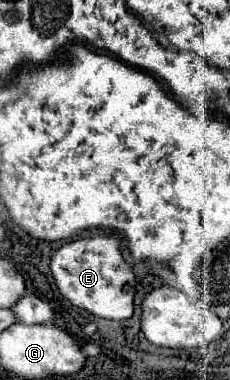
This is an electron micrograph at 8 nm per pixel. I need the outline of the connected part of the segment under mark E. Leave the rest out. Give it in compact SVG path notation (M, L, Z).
M94 235L62 245L52 261L50 271L58 291L76 307L102 319L130 319L134 311L134 273L124 263L118 239L112 235Z

